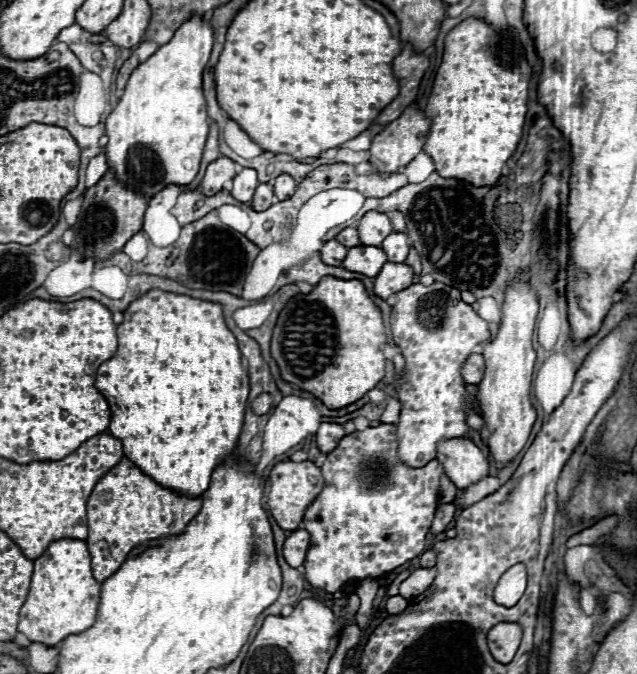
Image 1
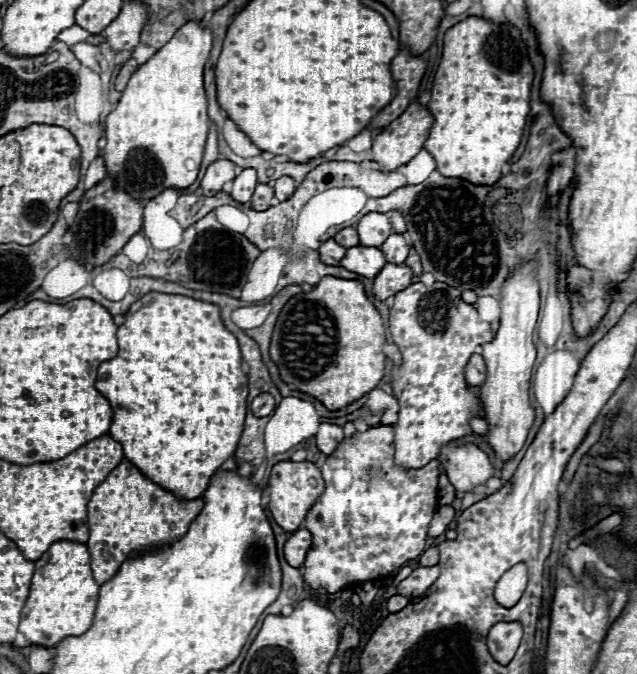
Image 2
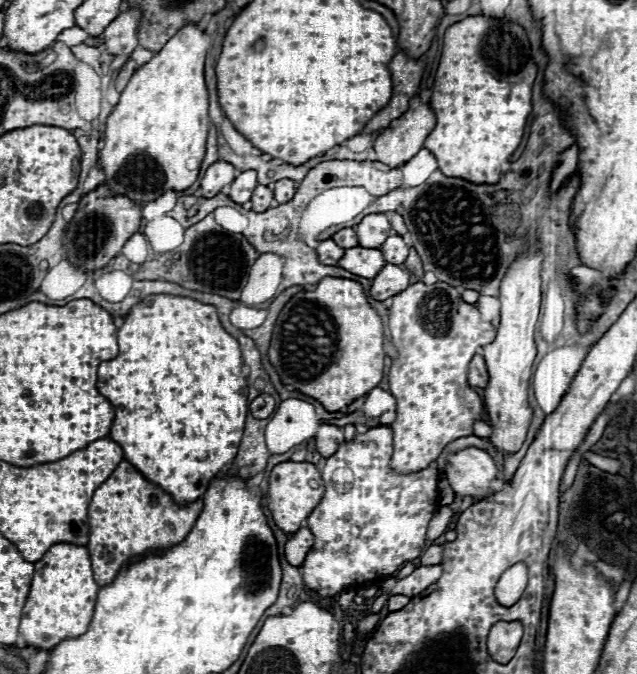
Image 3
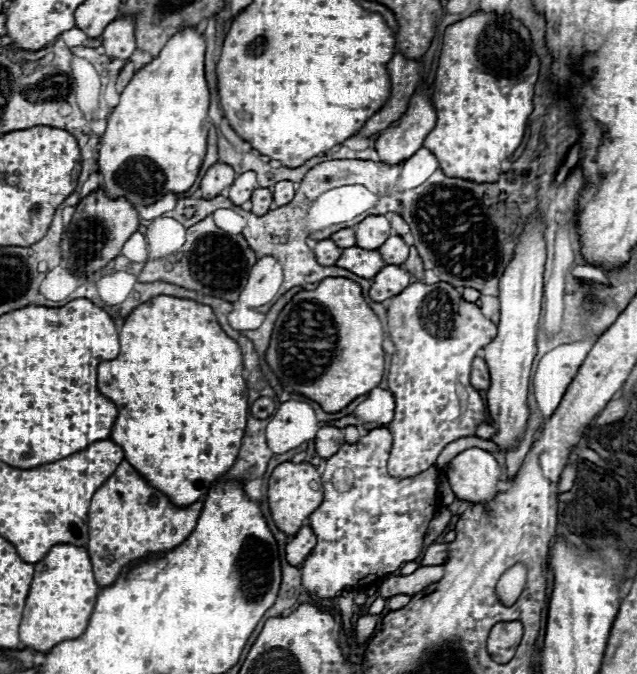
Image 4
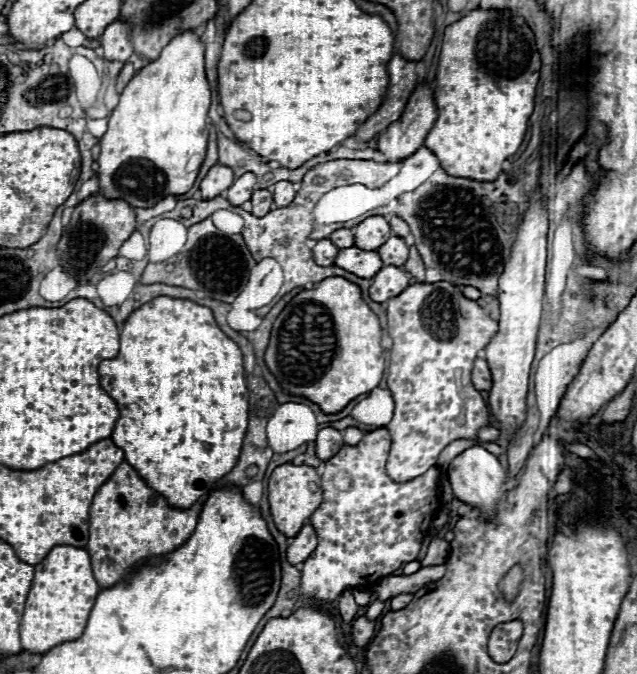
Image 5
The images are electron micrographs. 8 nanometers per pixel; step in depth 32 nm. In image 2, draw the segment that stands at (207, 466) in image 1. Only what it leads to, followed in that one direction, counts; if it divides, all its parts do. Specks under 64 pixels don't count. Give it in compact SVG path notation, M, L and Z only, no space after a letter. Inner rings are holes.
M150 292L148 296L142 296L138 302L134 302L130 306L130 310L126 312L126 322L118 328L118 346L120 352L116 358L106 360L100 364L98 368L98 380L96 380L96 388L98 392L102 392L110 404L114 406L114 418L112 418L112 426L110 426L110 436L122 444L124 448L124 456L146 476L150 478L154 484L162 486L164 490L172 492L178 500L196 500L200 498L206 488L210 478L224 466L226 460L230 460L236 452L236 446L240 442L242 430L244 430L244 418L246 418L246 408L248 408L248 378L242 372L242 356L240 356L240 348L238 348L238 340L224 328L222 320L220 320L220 310L214 304L206 304L188 296L178 296L178 294L162 294L162 292Z

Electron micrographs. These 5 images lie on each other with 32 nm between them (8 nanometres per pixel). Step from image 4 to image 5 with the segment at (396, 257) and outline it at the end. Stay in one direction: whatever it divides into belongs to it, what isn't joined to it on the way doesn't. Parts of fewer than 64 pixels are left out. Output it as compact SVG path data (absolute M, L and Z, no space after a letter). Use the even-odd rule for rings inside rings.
M392 236L386 240L386 244L382 244L378 248L380 252L380 258L384 262L384 266L392 264L392 266L402 266L406 260L408 260L408 246L402 238L398 236Z

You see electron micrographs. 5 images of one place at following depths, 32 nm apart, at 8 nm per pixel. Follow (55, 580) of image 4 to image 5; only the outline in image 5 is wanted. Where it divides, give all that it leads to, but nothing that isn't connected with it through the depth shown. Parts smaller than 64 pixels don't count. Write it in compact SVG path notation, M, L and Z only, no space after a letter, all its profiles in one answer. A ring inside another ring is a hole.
M56 546L34 568L36 572L32 588L20 622L20 638L26 652L44 654L62 642L76 640L84 632L90 610L96 602L96 596L100 594L100 586L92 576L90 556L84 548Z

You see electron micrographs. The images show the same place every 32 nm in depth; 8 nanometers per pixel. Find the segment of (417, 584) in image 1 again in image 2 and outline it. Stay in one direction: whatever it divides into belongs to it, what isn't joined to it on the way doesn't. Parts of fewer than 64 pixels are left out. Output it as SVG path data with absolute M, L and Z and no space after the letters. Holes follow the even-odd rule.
M430 566L430 568L416 568L406 580L402 580L398 586L396 586L396 594L400 596L420 596L428 586L432 586L436 582L436 578L440 576L440 568L438 566Z

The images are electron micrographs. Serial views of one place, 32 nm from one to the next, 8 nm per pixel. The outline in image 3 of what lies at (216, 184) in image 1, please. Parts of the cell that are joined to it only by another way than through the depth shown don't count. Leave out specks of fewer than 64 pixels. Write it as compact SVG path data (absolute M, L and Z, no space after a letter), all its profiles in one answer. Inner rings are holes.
M216 162L216 164L212 164L206 170L206 174L204 174L202 182L200 182L202 196L204 198L212 198L212 196L220 194L222 188L228 186L228 184L232 184L234 178L236 178L236 168L232 164L228 164L228 162Z

